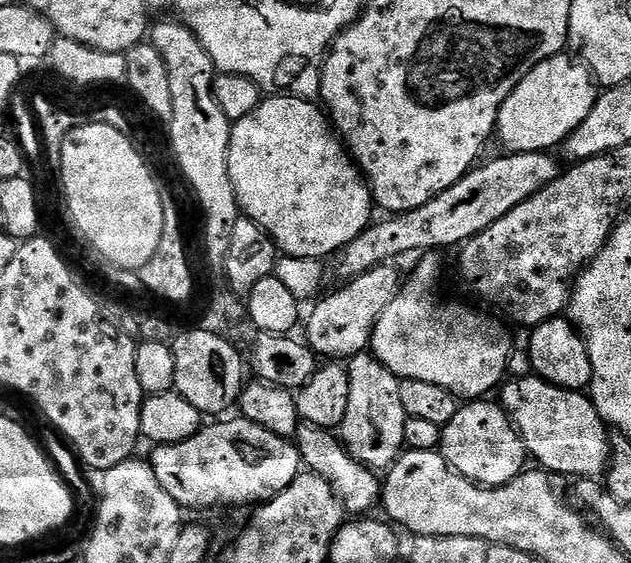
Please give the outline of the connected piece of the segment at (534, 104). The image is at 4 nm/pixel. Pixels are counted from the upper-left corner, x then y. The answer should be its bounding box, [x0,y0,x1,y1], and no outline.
[497,52,597,153]

